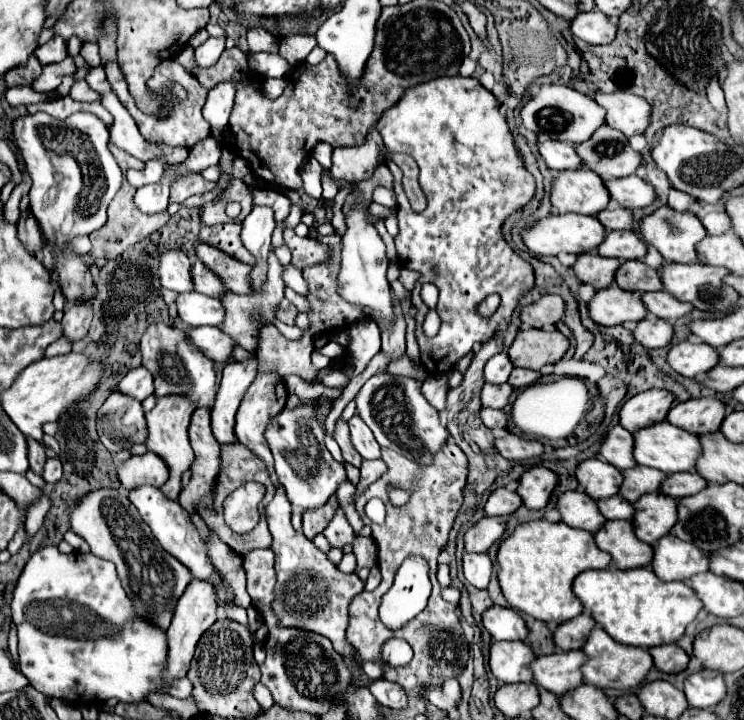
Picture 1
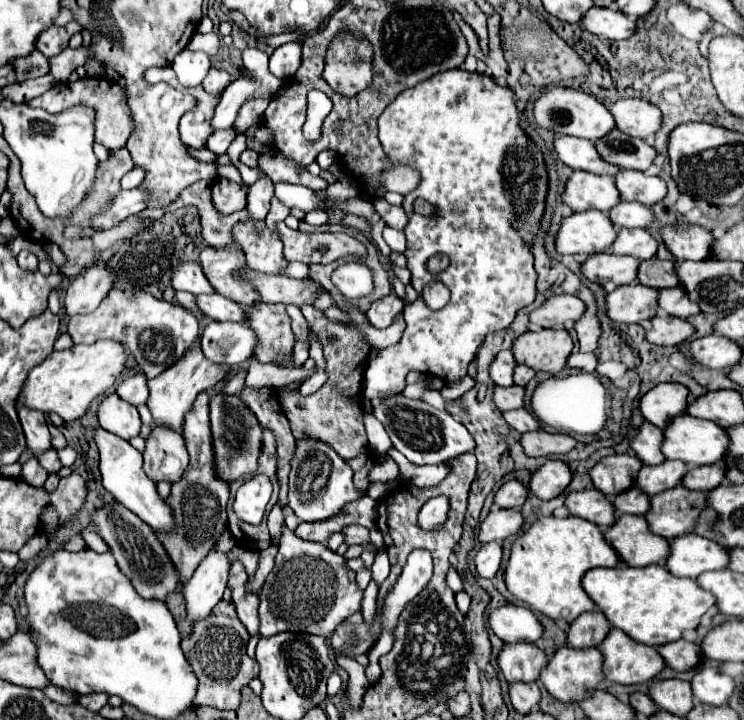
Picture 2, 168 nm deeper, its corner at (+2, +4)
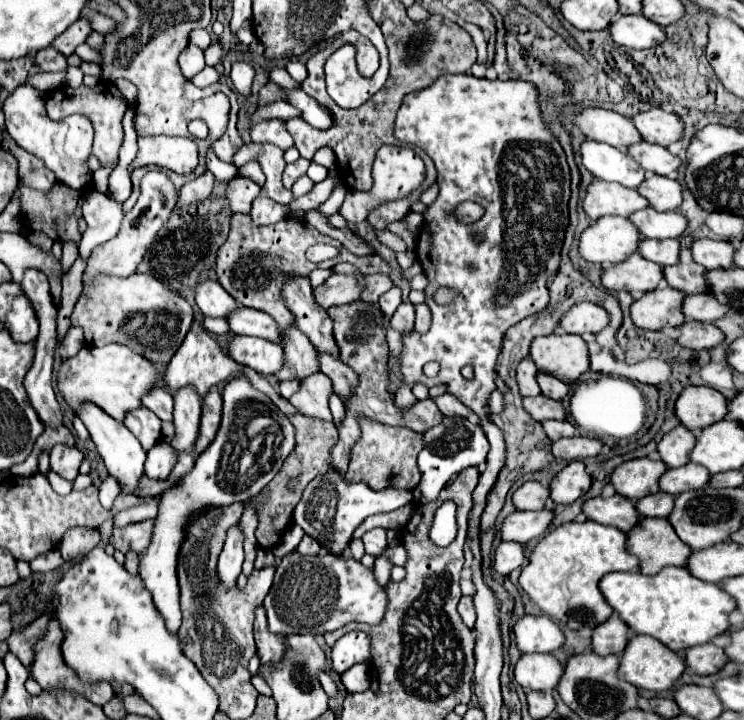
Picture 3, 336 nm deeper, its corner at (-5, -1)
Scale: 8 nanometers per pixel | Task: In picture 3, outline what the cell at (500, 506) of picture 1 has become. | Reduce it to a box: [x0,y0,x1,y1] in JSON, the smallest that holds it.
[512,482,550,510]

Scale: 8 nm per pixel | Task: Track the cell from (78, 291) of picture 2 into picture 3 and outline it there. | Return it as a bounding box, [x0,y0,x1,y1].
[84,170,178,278]

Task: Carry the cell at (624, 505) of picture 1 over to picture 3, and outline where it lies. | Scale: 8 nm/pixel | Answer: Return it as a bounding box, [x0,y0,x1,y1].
[636,492,674,518]

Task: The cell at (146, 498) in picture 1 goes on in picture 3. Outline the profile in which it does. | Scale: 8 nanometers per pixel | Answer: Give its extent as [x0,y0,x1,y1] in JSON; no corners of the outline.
[76,402,146,494]

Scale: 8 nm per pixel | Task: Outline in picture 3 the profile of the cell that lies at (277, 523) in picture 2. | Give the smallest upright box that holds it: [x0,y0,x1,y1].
[290,372,334,420]

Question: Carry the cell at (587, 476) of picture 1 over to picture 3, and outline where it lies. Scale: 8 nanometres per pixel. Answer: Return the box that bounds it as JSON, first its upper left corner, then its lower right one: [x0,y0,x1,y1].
[612,458,668,500]

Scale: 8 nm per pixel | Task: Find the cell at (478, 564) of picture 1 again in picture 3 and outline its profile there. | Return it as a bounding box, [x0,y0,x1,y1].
[494,542,524,576]

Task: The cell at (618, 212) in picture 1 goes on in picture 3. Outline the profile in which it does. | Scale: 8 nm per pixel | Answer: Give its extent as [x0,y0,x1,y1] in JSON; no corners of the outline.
[630,208,688,238]

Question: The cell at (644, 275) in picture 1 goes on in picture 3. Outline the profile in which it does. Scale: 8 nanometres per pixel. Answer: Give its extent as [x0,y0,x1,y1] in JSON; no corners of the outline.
[664,262,708,294]

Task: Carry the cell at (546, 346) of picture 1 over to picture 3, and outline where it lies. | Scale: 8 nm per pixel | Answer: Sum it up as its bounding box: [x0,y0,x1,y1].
[530,334,588,382]

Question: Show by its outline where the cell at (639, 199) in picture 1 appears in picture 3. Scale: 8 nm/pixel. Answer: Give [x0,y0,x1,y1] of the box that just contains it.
[638,174,682,212]

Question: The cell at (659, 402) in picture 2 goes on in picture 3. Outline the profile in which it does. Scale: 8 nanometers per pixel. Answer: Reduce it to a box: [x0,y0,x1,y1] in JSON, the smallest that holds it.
[676,386,728,432]

